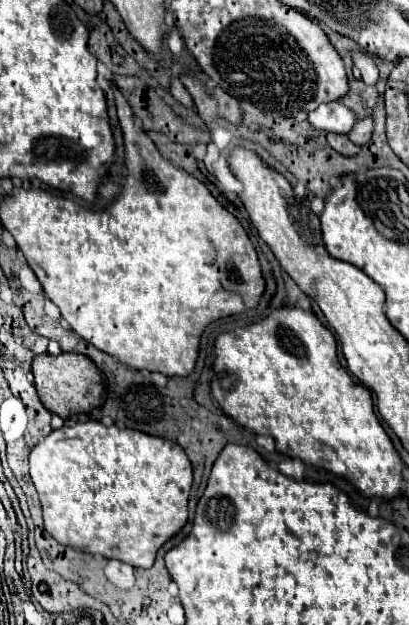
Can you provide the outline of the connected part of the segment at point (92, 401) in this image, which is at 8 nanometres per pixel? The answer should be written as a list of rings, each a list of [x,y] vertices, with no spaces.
[[[38,354],[32,360],[32,374],[42,404],[52,414],[58,414],[64,420],[70,416],[78,416],[82,412],[90,412],[104,400],[102,374],[94,366],[94,362],[84,354],[58,354],[58,356]]]

